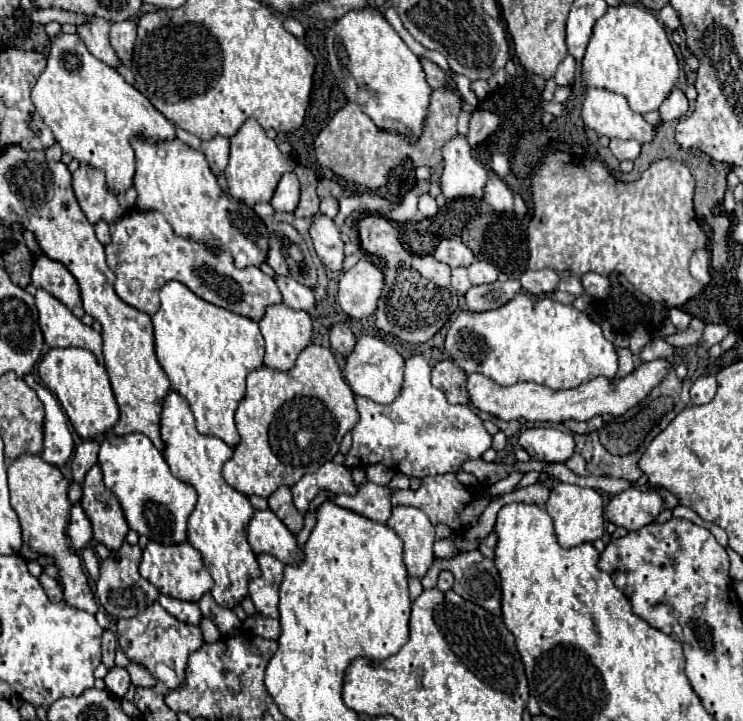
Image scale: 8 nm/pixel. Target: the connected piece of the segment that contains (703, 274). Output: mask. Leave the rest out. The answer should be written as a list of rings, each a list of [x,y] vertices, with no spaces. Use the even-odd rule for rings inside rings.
[[[700,248],[690,258],[690,272],[700,284],[710,282],[710,252],[706,248]]]

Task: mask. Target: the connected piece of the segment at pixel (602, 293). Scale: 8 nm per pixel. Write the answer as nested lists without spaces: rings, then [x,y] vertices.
[[[588,272],[582,276],[582,286],[584,286],[584,294],[588,294],[590,298],[606,298],[610,292],[608,278],[594,272]]]

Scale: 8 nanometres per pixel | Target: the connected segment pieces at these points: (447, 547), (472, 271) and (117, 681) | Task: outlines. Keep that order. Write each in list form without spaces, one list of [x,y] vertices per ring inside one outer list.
[[[446,538],[446,540],[438,540],[434,544],[434,554],[436,554],[436,558],[454,558],[458,554],[458,550],[456,550],[454,542]]]
[[[476,260],[468,266],[468,276],[470,276],[472,284],[490,284],[498,278],[498,270],[488,262]]]
[[[116,666],[106,674],[104,682],[106,682],[106,688],[108,688],[112,694],[116,694],[118,698],[122,698],[122,696],[128,692],[130,684],[132,684],[128,670],[126,670],[126,668],[116,668]]]

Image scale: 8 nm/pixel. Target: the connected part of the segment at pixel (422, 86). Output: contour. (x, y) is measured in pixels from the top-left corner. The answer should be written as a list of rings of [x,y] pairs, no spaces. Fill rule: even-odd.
[[[356,8],[336,20],[326,34],[326,52],[336,84],[380,130],[410,138],[422,132],[432,88],[426,84],[418,56],[412,54],[378,8]]]

